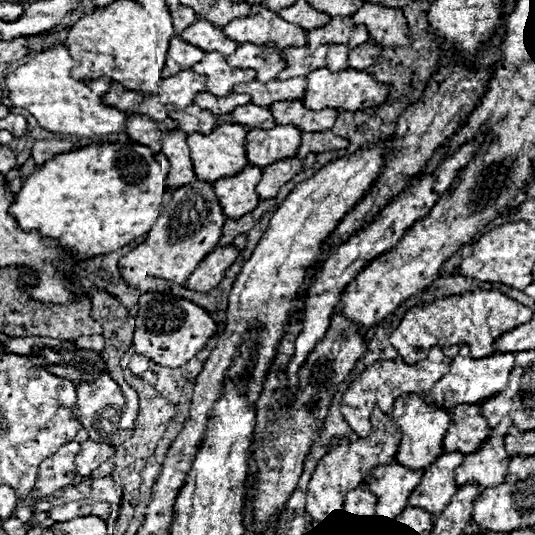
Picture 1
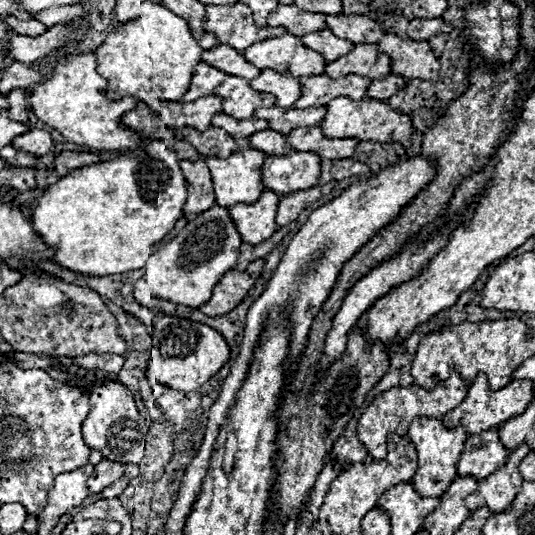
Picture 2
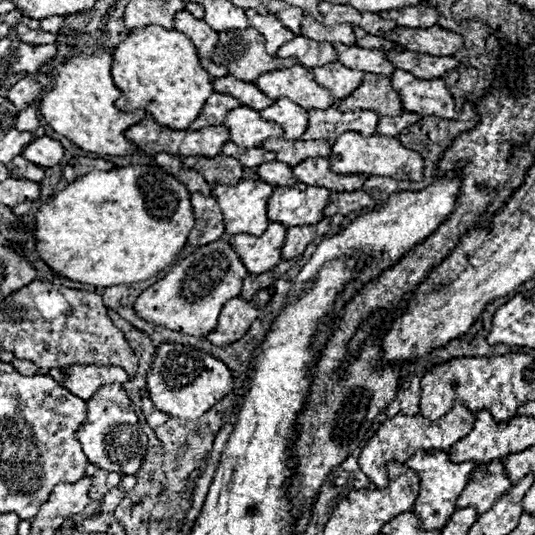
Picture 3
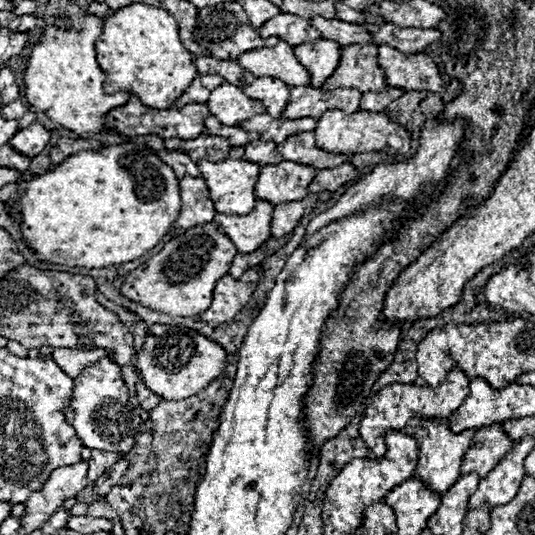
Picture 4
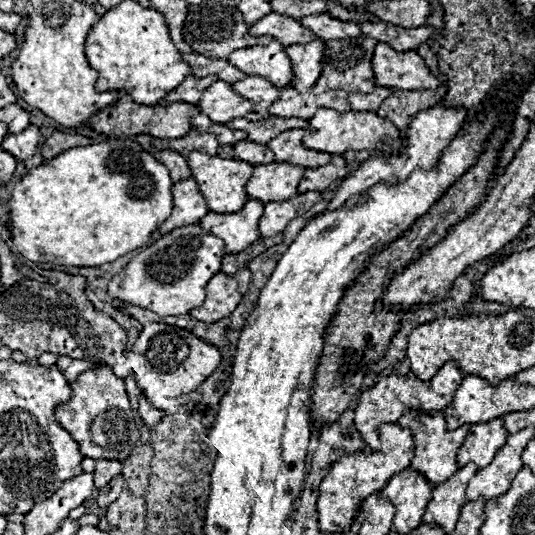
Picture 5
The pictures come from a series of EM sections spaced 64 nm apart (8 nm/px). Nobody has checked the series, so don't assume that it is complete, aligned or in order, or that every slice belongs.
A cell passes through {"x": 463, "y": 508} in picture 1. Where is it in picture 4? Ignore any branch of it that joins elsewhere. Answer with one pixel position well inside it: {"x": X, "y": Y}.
{"x": 477, "y": 523}

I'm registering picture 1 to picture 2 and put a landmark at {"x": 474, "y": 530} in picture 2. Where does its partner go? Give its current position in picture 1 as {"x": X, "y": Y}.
{"x": 462, "y": 501}

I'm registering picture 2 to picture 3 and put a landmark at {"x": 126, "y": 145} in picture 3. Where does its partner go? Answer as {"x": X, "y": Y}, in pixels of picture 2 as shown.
{"x": 114, "y": 135}

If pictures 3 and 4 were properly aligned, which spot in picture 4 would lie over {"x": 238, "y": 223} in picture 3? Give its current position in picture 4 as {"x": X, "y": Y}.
{"x": 228, "y": 200}

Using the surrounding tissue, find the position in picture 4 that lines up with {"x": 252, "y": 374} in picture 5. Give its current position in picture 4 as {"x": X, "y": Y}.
{"x": 258, "y": 378}

